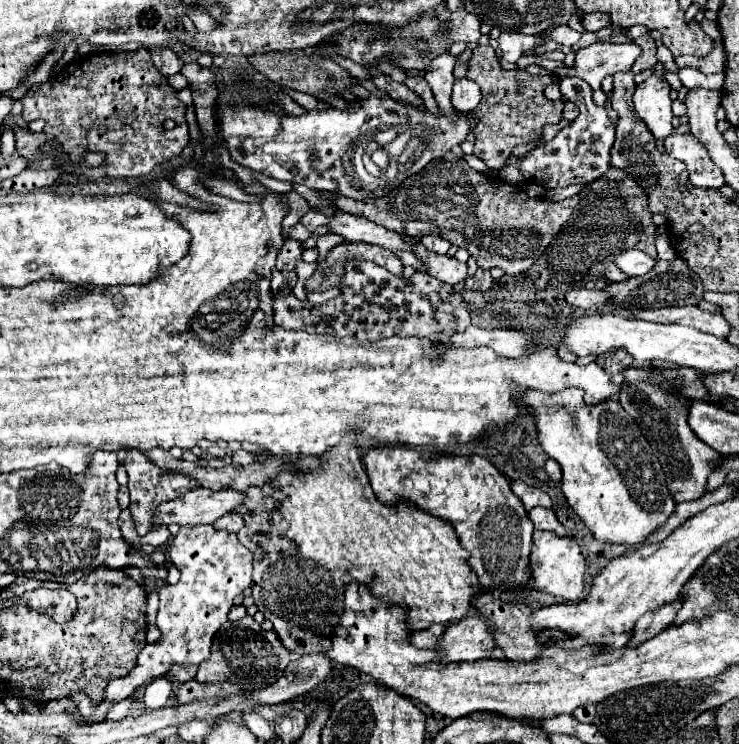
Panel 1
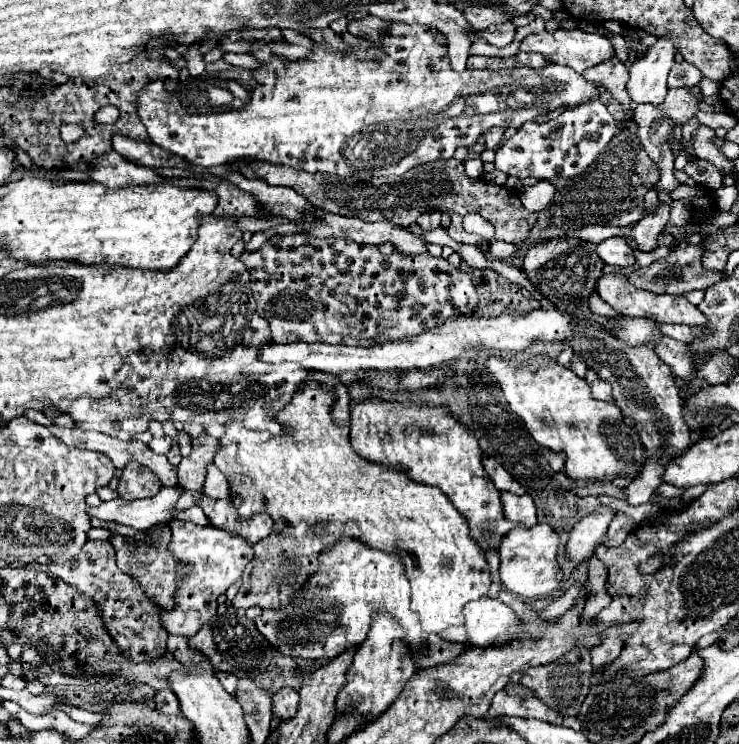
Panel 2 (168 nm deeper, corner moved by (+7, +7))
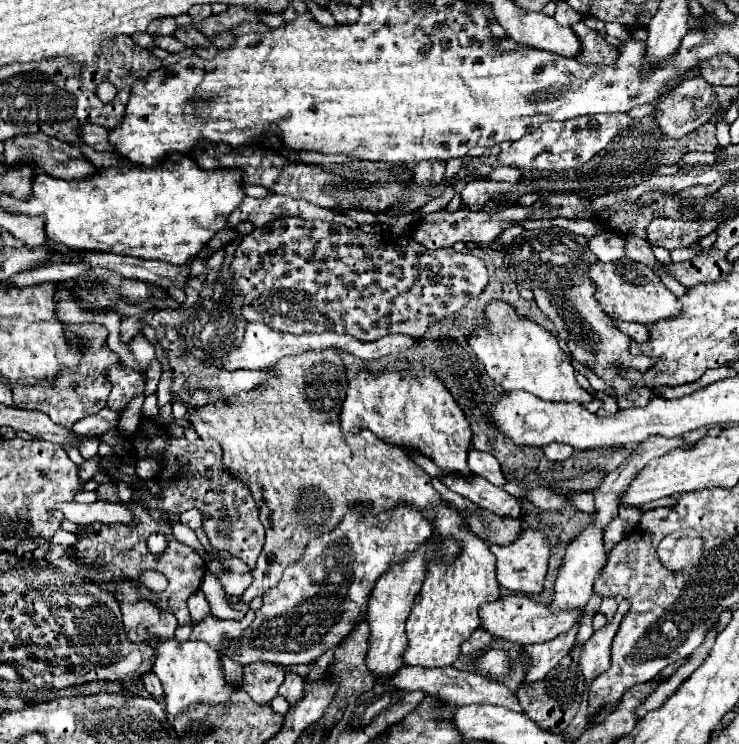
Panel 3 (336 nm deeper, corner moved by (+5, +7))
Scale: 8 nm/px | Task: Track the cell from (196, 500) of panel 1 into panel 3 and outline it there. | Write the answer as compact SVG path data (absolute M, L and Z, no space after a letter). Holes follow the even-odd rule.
M60 503L56 505L54 511L60 511L64 515L64 519L72 521L72 523L80 523L80 525L90 525L90 523L130 523L132 521L132 513L126 505L120 503Z

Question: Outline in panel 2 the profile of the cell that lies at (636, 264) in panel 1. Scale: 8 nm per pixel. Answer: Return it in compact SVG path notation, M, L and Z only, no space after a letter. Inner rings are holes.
M610 237L602 241L596 247L596 253L606 265L618 265L618 267L632 267L636 263L634 251L628 247L626 239L622 237Z

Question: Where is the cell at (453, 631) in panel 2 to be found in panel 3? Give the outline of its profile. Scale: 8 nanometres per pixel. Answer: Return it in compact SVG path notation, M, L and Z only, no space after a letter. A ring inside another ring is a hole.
M478 629L472 633L472 637L468 641L464 641L462 655L474 655L478 651L484 651L490 647L492 641L494 641L494 637L490 637L490 633L484 633L484 629Z

